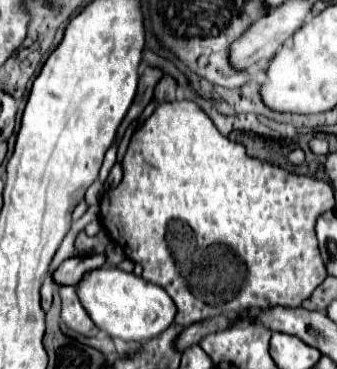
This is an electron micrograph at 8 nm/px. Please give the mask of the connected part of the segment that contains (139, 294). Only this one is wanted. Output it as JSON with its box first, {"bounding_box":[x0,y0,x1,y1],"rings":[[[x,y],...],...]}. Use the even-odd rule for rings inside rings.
{"bounding_box":[76,265,176,343],"rings":[[[102,265],[92,273],[86,273],[76,285],[76,293],[94,325],[106,331],[110,337],[120,337],[124,341],[142,343],[152,339],[168,329],[176,315],[176,307],[164,289],[144,281],[142,277],[136,277],[134,273],[126,273],[110,265]]]}

